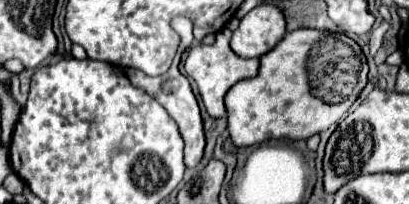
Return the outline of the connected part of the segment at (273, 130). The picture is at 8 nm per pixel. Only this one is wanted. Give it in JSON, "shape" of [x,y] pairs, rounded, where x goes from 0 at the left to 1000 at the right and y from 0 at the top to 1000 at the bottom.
{"shape":[[[724,142],[636,279],[631,368],[582,397],[553,456],[557,652],[577,721],[665,681],[733,691],[826,603],[895,417],[900,319],[880,221],[787,142]]]}

